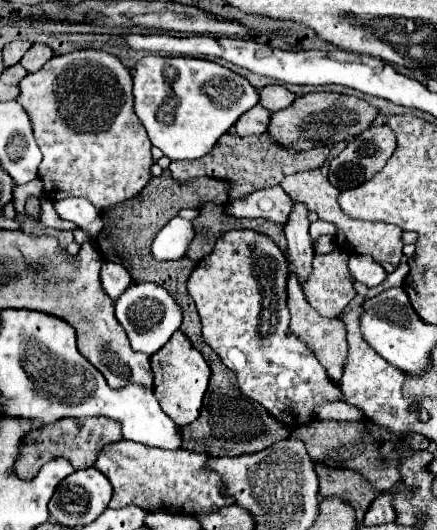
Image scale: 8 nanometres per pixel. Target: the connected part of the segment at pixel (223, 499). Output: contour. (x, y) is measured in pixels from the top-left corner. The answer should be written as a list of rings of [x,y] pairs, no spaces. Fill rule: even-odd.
[[[119,440],[117,444],[107,444],[95,460],[95,468],[101,470],[113,484],[113,498],[109,508],[119,508],[127,504],[143,506],[151,512],[179,512],[179,514],[199,514],[215,512],[233,498],[221,492],[221,480],[215,472],[205,470],[205,454],[187,450],[163,450],[149,448],[147,444],[137,444],[133,440]]]

